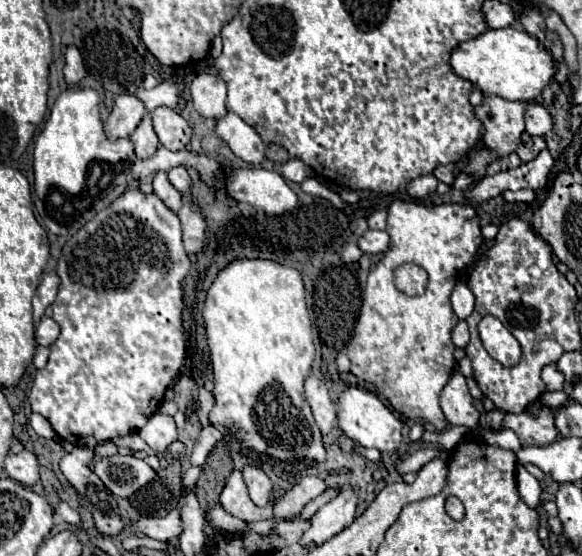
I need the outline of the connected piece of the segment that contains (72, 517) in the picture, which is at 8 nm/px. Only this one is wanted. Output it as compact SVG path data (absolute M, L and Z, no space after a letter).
M64 501L58 505L58 509L56 509L56 513L66 521L66 523L70 523L70 525L76 525L76 527L80 527L82 525L82 519L80 519L80 515L74 511L74 509L70 509Z

